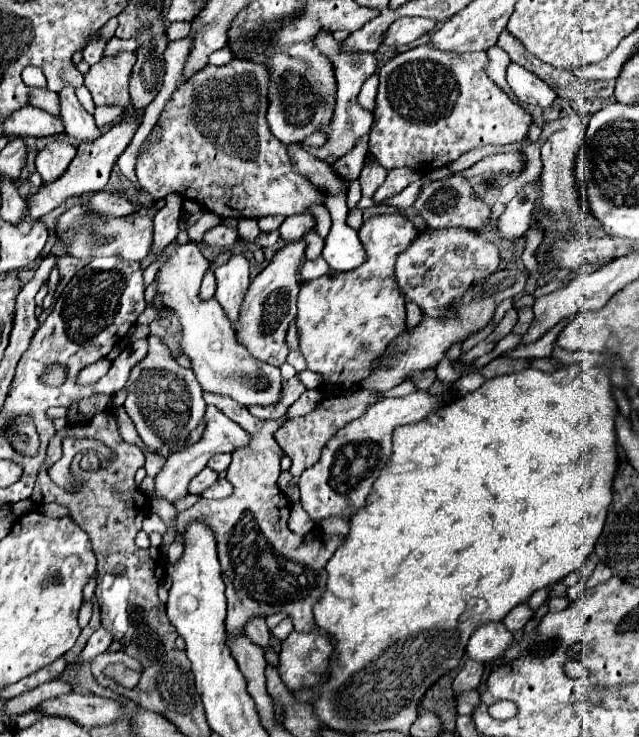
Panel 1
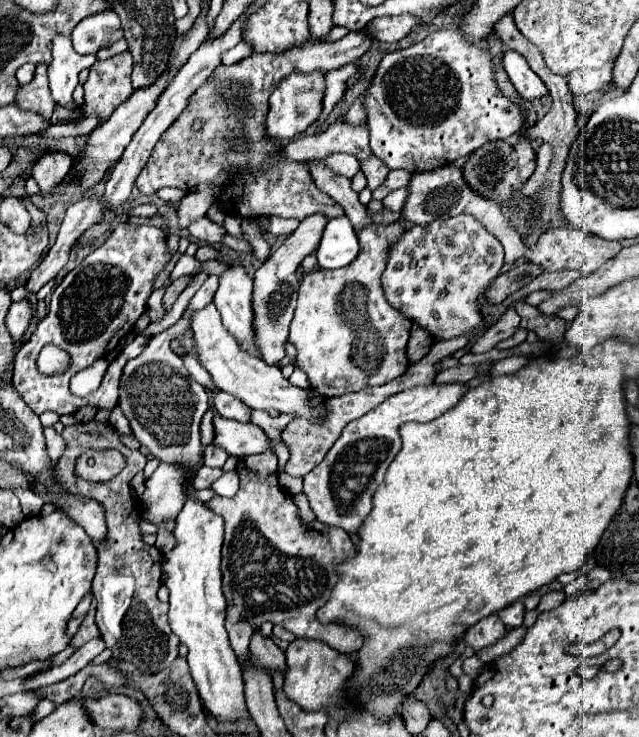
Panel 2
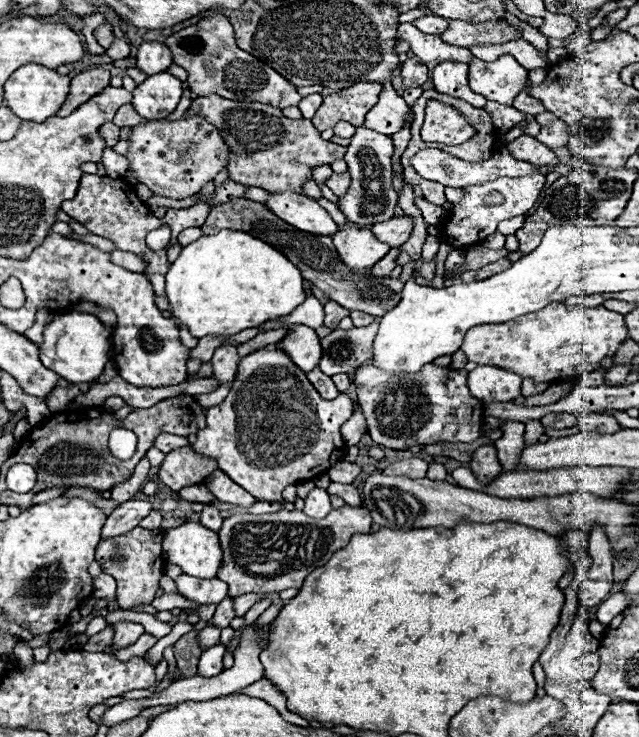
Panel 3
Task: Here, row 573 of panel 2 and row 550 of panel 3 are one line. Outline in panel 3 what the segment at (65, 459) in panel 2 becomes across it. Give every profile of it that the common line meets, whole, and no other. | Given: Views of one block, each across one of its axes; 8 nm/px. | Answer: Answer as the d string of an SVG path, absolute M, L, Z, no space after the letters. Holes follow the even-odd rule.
M134 528L128 534L114 536L110 540L102 540L96 548L96 560L100 562L104 574L110 574L118 584L118 606L132 608L136 604L150 604L156 596L158 580L164 574L164 564L156 564L162 558L162 530L144 530Z

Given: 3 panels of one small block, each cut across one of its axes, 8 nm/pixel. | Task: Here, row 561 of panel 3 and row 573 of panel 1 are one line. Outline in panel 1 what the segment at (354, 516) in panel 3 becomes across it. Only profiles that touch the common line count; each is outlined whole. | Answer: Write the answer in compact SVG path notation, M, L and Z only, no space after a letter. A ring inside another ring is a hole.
M206 394L204 400L252 436L248 448L232 452L232 464L228 466L226 478L232 482L234 494L224 500L200 500L190 510L180 512L176 520L178 532L182 532L186 522L194 518L204 520L216 530L218 558L228 598L226 632L230 636L240 636L244 634L244 624L248 624L250 618L278 612L286 612L288 618L292 618L296 632L316 630L312 608L322 598L322 590L326 590L326 562L338 550L344 536L298 536L288 528L290 502L276 486L282 450L274 440L274 432L284 424L284 418L254 418L246 406L230 400L228 396Z

